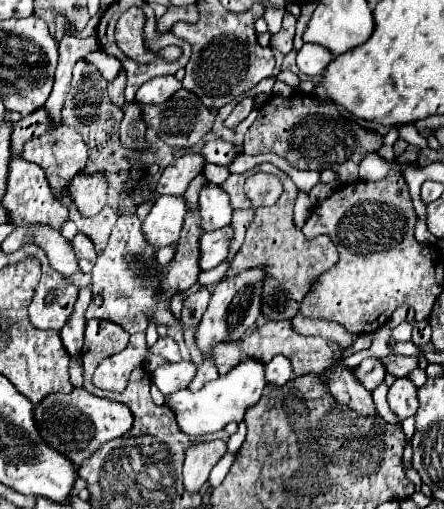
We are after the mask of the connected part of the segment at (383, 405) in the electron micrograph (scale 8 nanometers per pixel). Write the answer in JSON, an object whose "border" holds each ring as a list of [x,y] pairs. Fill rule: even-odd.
{"border":[[[382,382],[374,391],[372,398],[376,406],[378,414],[387,422],[393,425],[400,425],[400,419],[392,413],[387,402],[387,394],[389,387]]]}

